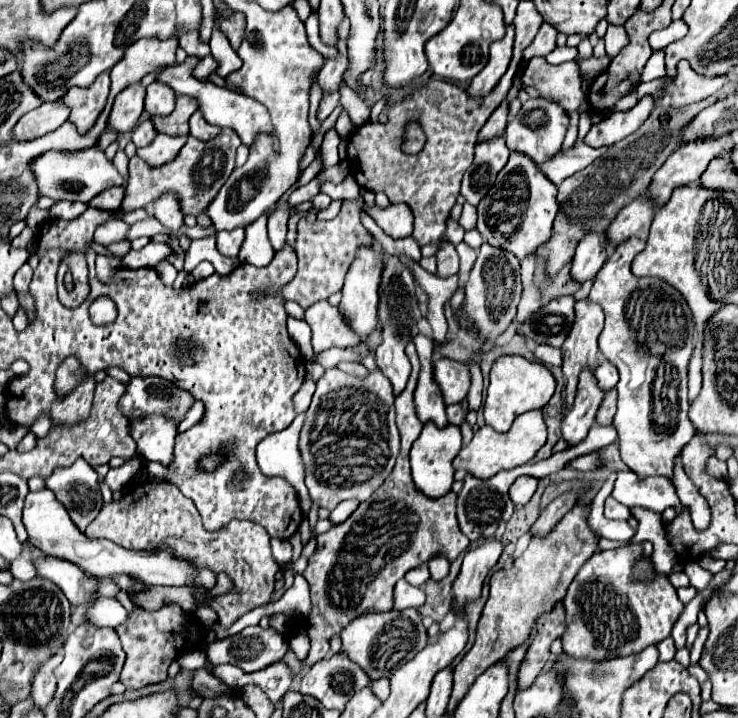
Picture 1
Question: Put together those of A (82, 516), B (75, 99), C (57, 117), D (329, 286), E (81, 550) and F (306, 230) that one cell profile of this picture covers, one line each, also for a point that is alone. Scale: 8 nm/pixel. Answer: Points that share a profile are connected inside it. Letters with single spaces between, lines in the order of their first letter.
A
B
C
D F
E

